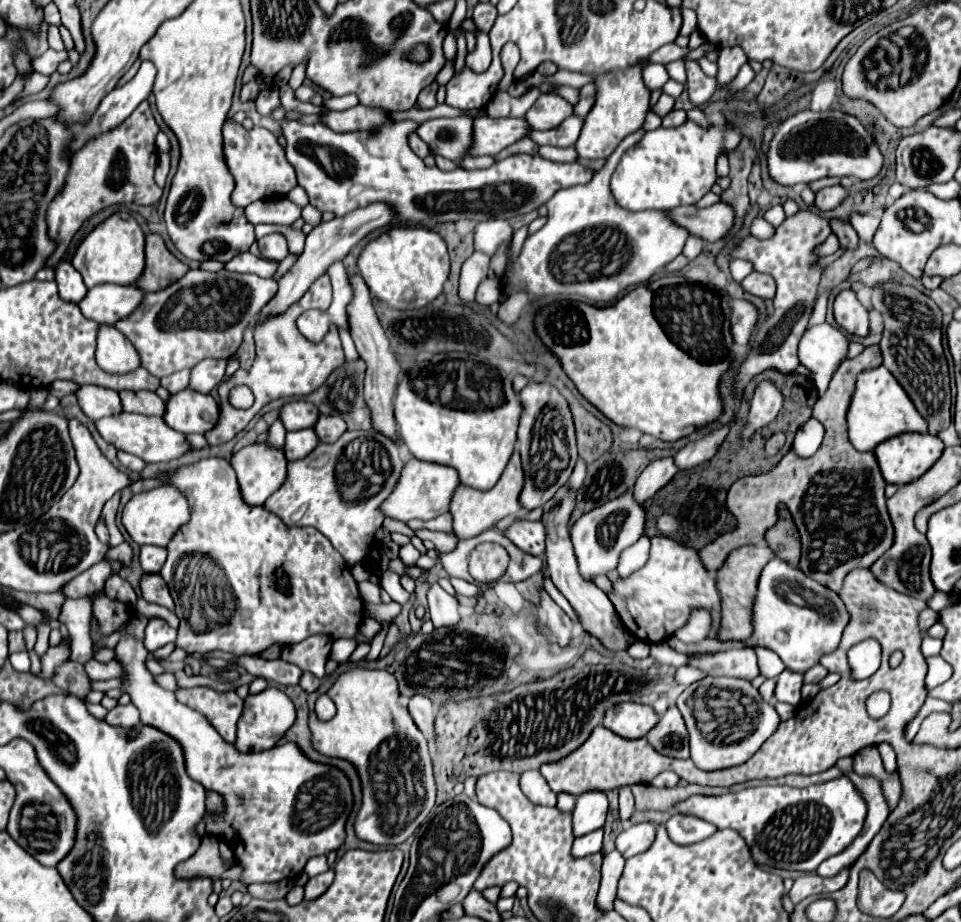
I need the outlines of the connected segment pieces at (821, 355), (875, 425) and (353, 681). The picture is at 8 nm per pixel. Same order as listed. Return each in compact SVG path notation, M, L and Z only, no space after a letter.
M828 323L816 325L802 335L798 357L814 373L813 383L819 395L825 393L838 365L848 357L848 347L846 333Z
M876 367L858 375L852 405L848 409L848 435L858 451L874 451L882 441L902 433L928 433L926 419L908 401L900 383L884 367Z
M350 665L344 673L338 675L334 685L326 691L326 695L336 705L336 715L330 721L321 721L314 712L309 715L309 728L312 731L312 743L314 747L328 755L328 757L342 757L356 765L360 779L362 779L362 791L364 791L364 803L356 817L356 835L364 841L376 843L376 845L400 845L410 835L416 833L416 829L424 823L428 813L434 807L436 801L436 783L432 775L432 761L428 753L428 741L424 733L416 727L414 719L410 717L408 709L398 703L398 685L396 677L382 669L370 669L366 665Z

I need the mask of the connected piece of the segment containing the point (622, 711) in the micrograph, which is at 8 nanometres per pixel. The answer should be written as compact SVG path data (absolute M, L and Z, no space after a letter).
M626 701L608 709L602 725L620 737L638 739L638 737L644 737L656 725L656 721L658 721L658 715L654 713L652 707Z

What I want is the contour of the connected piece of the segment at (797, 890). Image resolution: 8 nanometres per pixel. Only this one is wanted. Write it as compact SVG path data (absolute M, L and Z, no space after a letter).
M842 869L838 875L834 877L820 877L816 873L806 873L802 877L798 877L794 881L794 887L790 889L790 899L792 903L798 903L802 901L804 897L810 897L810 895L816 895L816 893L832 893L832 891L838 891L844 887L846 879L848 879L848 873L850 869Z

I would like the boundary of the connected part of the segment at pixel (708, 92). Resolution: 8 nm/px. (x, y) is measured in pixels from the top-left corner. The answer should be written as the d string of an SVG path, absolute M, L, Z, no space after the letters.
M692 59L686 61L686 73L688 73L688 83L686 83L686 87L688 87L688 97L690 97L690 101L692 101L694 105L704 105L704 103L708 103L710 97L714 95L716 87L718 87L718 81L716 81L714 77L708 77L708 75L700 69L698 61L692 61Z

